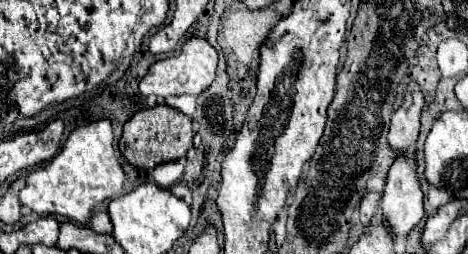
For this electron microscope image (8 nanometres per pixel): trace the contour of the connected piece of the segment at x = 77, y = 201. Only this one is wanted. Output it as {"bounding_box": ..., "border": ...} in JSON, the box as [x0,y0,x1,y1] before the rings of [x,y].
{"bounding_box":[19,120,125,224],"border":[[[97,120],[89,122],[87,126],[75,128],[53,160],[29,172],[25,188],[19,192],[19,200],[39,216],[59,214],[73,222],[87,224],[97,202],[111,200],[123,194],[123,182],[125,174],[113,150],[111,122]]]}

